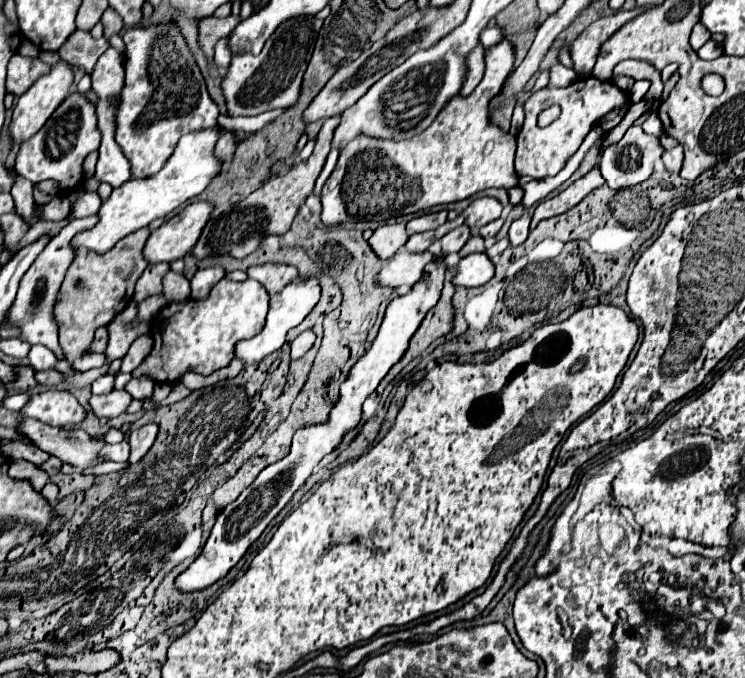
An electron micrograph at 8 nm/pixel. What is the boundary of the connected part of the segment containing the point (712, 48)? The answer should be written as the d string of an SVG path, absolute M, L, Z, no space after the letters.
M709 39L699 50L698 55L704 60L714 60L723 54L723 47L721 44L716 43Z

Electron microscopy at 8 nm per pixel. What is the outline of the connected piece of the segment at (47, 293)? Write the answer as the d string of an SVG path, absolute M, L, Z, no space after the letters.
M96 215L84 217L84 219L74 219L46 245L46 249L36 257L36 261L32 263L32 267L26 271L24 279L20 281L18 295L16 295L16 299L10 307L10 313L8 313L8 325L20 329L20 339L22 341L28 341L32 345L42 343L48 349L52 349L60 359L64 359L64 355L62 355L60 345L58 345L58 325L56 325L56 317L52 315L52 311L54 311L54 305L56 305L56 299L58 299L60 283L64 281L64 273L74 259L74 253L70 249L70 239L78 231L88 229L94 223L96 223Z

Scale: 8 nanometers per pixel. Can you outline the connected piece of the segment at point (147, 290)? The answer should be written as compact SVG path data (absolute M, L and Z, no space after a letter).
M156 263L156 265L148 265L146 271L142 273L142 277L136 283L136 291L134 291L134 301L140 303L150 295L160 295L162 293L162 279L164 275L170 271L168 263Z

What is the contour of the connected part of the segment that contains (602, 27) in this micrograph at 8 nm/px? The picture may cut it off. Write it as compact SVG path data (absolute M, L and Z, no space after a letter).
M634 7L630 11L626 9L618 9L612 15L600 17L598 21L594 21L592 25L588 25L572 43L570 47L570 55L574 61L574 71L578 77L586 77L592 75L592 69L596 65L596 57L598 57L598 49L600 45L616 31L620 29L624 23L628 23L630 19L634 19L636 15L644 13L648 7Z

